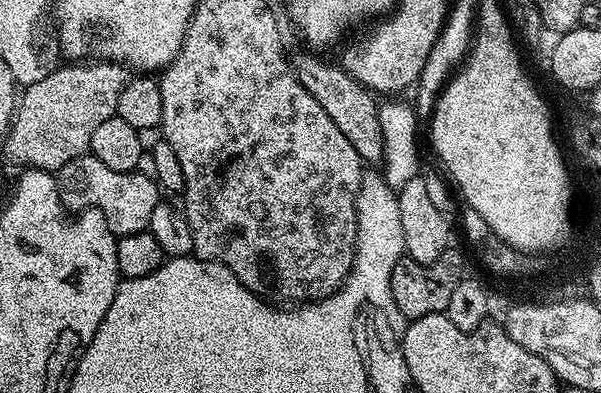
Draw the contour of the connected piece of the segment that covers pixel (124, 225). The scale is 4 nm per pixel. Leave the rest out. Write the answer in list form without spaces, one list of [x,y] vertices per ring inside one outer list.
[[[93,155],[72,159],[72,163],[57,170],[56,177],[62,183],[75,181],[78,185],[86,185],[86,197],[90,200],[87,202],[101,211],[104,219],[108,219],[108,227],[117,238],[147,232],[150,228],[152,211],[156,211],[160,203],[158,197],[160,186],[153,177],[137,171],[133,173],[112,171],[112,167],[104,167],[104,163],[100,163],[100,159],[96,159]]]

